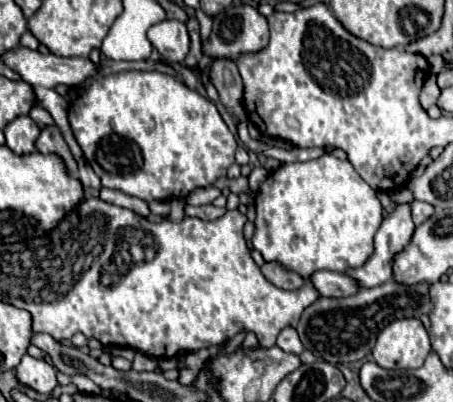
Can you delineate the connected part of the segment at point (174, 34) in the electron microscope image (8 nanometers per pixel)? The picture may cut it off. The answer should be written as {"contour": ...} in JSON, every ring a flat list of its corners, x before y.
{"contour":[[161,21,147,31,151,45,171,63,183,63,189,51,189,33,181,21]]}

